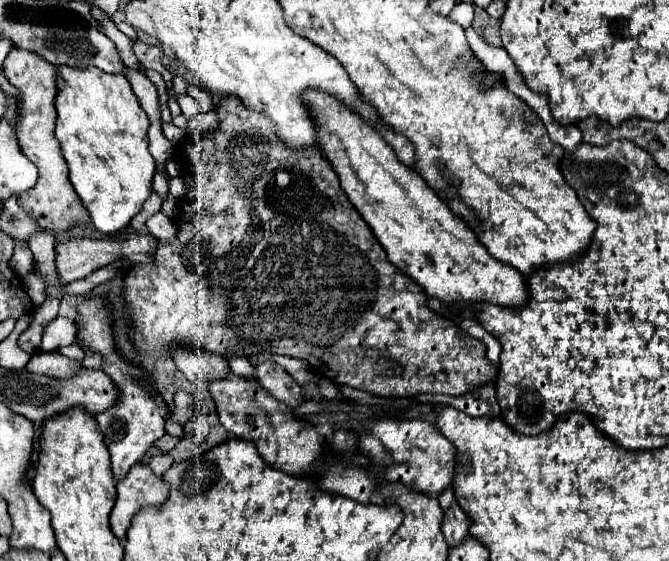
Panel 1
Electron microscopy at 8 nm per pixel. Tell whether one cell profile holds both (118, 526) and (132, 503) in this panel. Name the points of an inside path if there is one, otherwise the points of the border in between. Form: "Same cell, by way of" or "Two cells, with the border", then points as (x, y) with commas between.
Same cell, by way of (120, 515)

